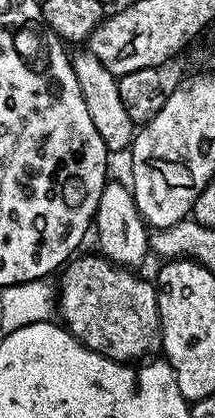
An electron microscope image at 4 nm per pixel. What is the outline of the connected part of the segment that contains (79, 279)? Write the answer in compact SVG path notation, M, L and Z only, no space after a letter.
M100 253L82 255L72 258L62 268L63 280L57 283L57 311L60 316L63 314L62 322L67 330L91 351L116 359L118 363L134 364L154 356L151 354L158 352L163 346L161 317L157 305L159 292L154 282L150 278L142 279L134 270L111 263Z

